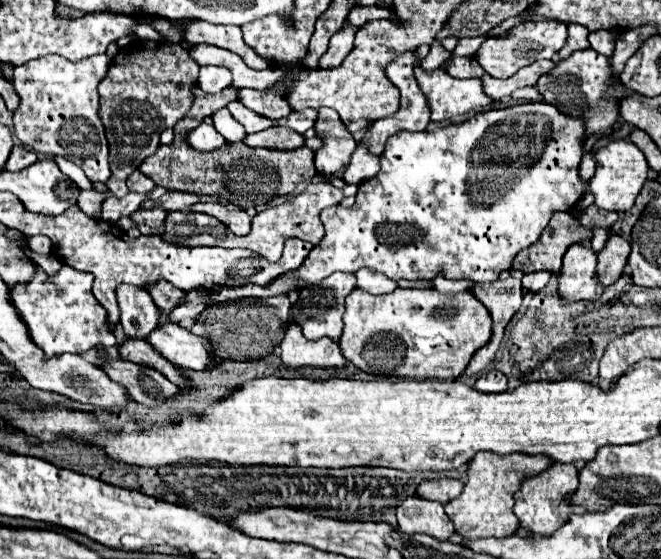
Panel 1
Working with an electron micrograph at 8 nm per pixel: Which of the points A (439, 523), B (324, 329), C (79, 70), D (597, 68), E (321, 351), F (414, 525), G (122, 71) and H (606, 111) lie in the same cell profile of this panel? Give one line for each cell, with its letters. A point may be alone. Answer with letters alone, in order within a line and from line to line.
A F
B
C
D H
E
G

